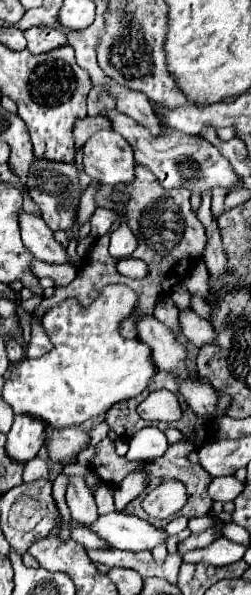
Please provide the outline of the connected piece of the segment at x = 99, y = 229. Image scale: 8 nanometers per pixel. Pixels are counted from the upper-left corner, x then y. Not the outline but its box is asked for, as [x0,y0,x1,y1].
[91,208,117,238]

